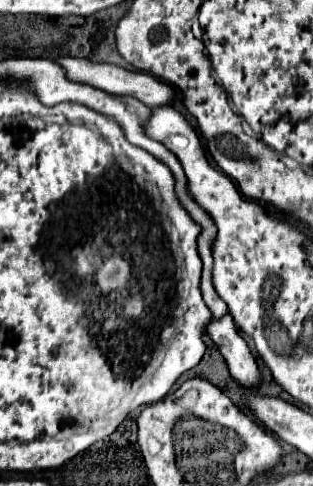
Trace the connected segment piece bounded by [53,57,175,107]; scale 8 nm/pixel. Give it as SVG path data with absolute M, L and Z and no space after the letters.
M57 57L53 59L57 65L63 67L65 75L71 79L71 81L79 81L79 83L85 83L85 85L91 85L91 87L97 87L105 93L111 93L111 95L129 95L129 97L135 97L139 99L141 103L145 103L147 107L159 107L159 105L169 105L171 99L175 97L175 91L155 79L153 75L147 75L147 73L139 73L139 71L127 71L123 67L117 67L117 65L109 65L109 63L93 63L89 59L75 59L75 57Z

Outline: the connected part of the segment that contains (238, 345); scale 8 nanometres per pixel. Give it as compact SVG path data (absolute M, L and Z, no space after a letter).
M229 313L223 315L221 319L213 317L207 323L207 335L219 347L219 351L225 357L227 367L237 383L241 383L243 387L253 387L259 383L261 375L257 369L257 363L255 363L245 339L241 339L241 335L235 327L235 321Z

